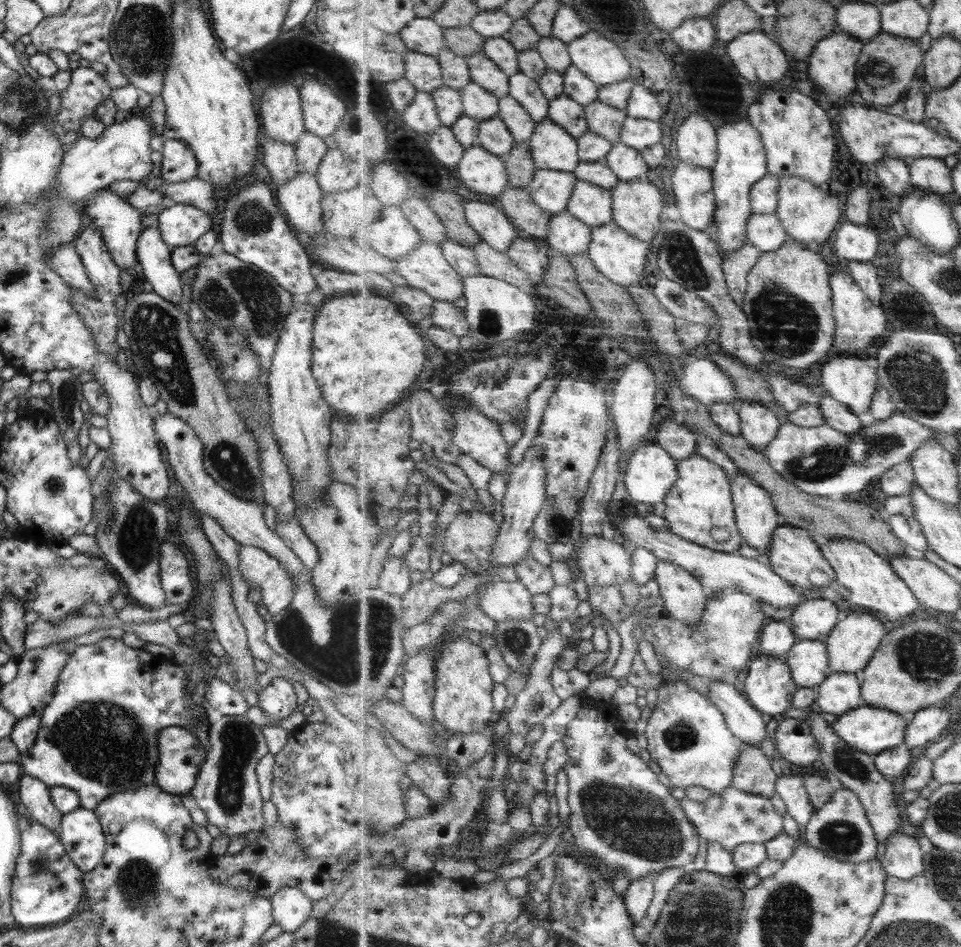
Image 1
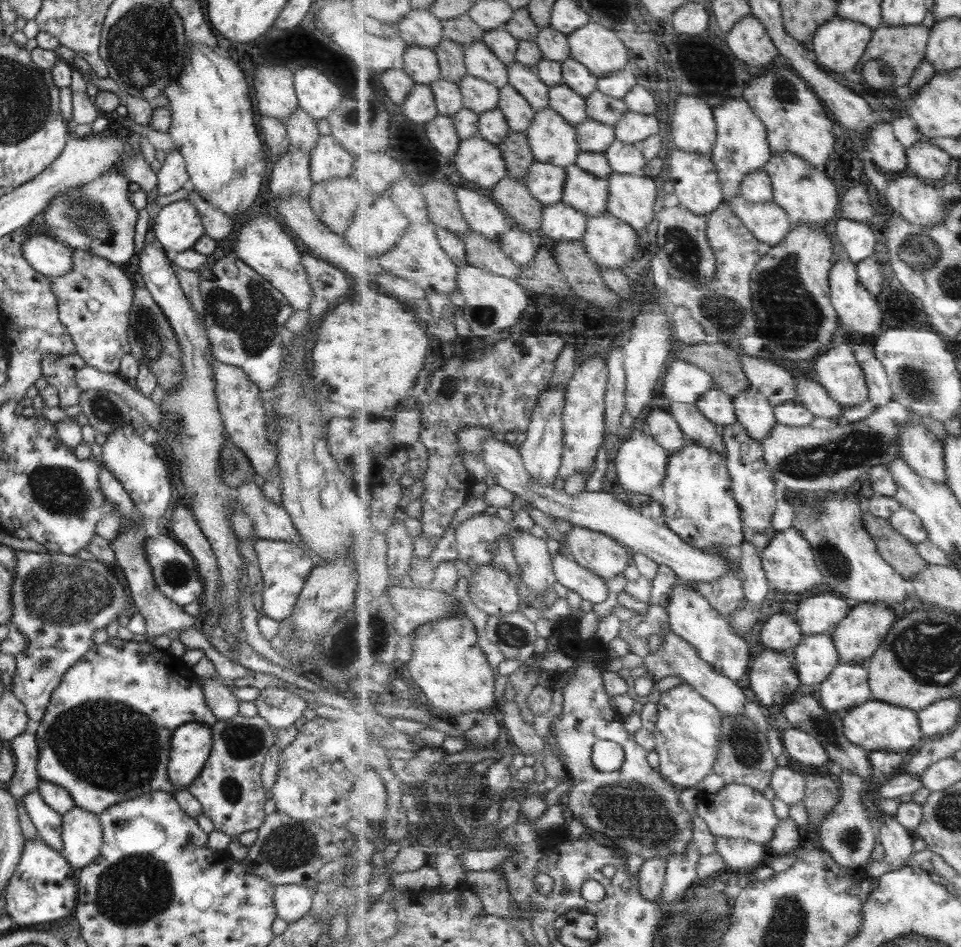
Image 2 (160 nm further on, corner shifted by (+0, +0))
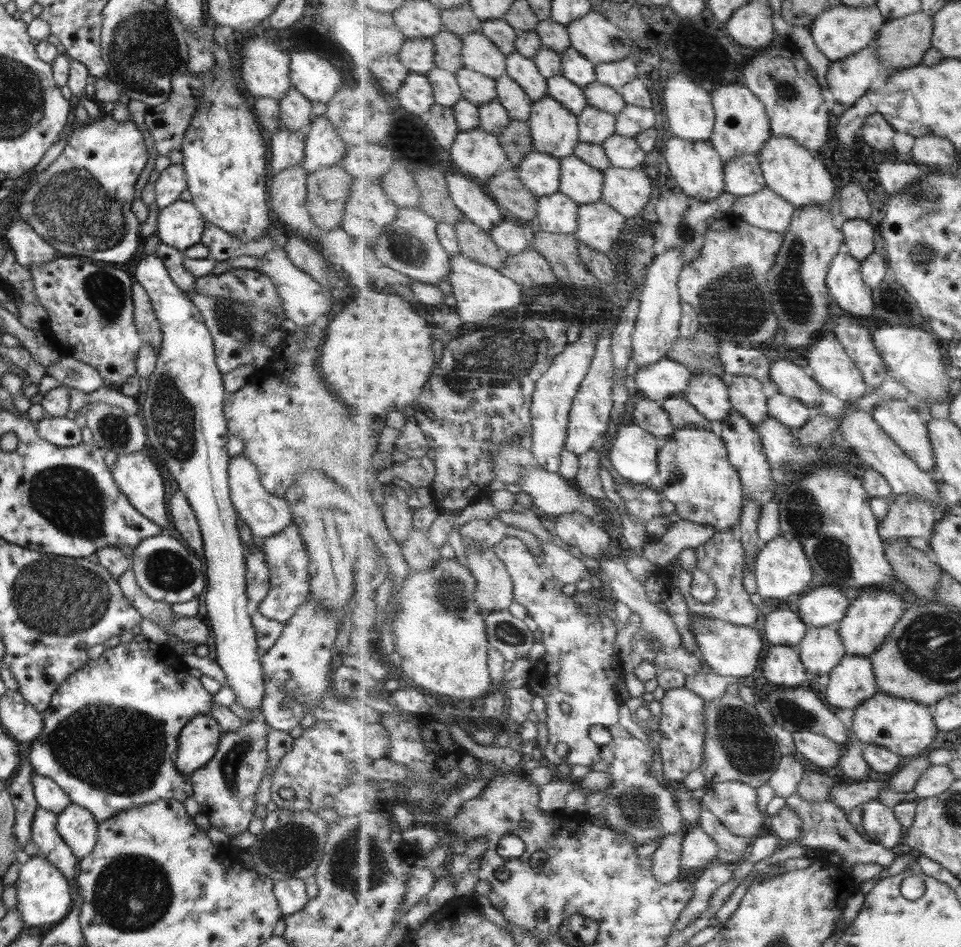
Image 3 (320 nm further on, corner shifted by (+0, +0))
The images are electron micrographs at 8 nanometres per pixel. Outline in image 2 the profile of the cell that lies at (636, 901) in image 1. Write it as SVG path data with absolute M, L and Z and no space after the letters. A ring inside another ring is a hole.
M656 856L643 863L637 876L640 878L640 891L650 901L661 901L667 874L667 860Z

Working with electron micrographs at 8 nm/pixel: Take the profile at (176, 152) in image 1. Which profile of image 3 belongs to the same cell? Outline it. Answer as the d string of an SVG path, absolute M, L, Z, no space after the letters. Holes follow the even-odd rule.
M172 164L159 173L154 186L154 202L158 210L169 206L186 189L184 170L180 164Z

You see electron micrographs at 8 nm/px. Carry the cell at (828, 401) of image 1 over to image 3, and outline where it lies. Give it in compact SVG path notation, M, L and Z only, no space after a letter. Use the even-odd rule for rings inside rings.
M785 359L772 360L770 373L779 392L801 399L810 409L821 406L821 384L807 376L802 366Z

